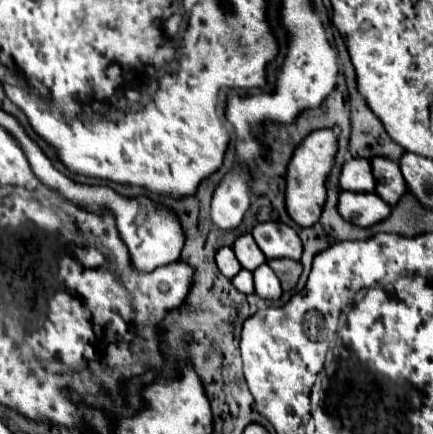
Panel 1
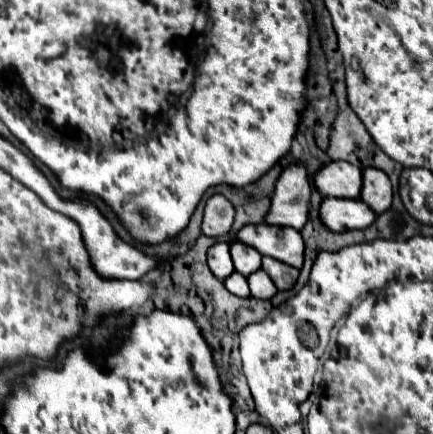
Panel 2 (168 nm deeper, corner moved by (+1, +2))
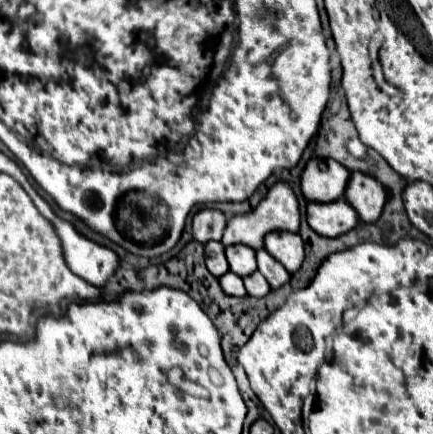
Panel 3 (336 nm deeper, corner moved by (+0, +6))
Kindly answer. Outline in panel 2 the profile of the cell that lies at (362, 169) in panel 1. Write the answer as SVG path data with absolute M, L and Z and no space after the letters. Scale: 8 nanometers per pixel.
M330 161L314 177L324 197L360 197L362 169L348 161Z

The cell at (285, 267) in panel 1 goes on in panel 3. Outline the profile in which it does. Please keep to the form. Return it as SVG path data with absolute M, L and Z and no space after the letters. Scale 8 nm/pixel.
M265 249L257 251L257 269L263 273L263 277L267 279L271 289L279 289L281 285L285 285L291 279L287 269L279 261L275 261Z

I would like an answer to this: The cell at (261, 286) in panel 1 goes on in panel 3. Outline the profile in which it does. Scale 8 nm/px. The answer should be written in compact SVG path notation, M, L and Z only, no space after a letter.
M259 271L247 275L247 277L243 279L243 283L245 283L247 295L251 295L251 297L265 297L265 295L271 291L269 283L265 281L265 277L263 277Z

